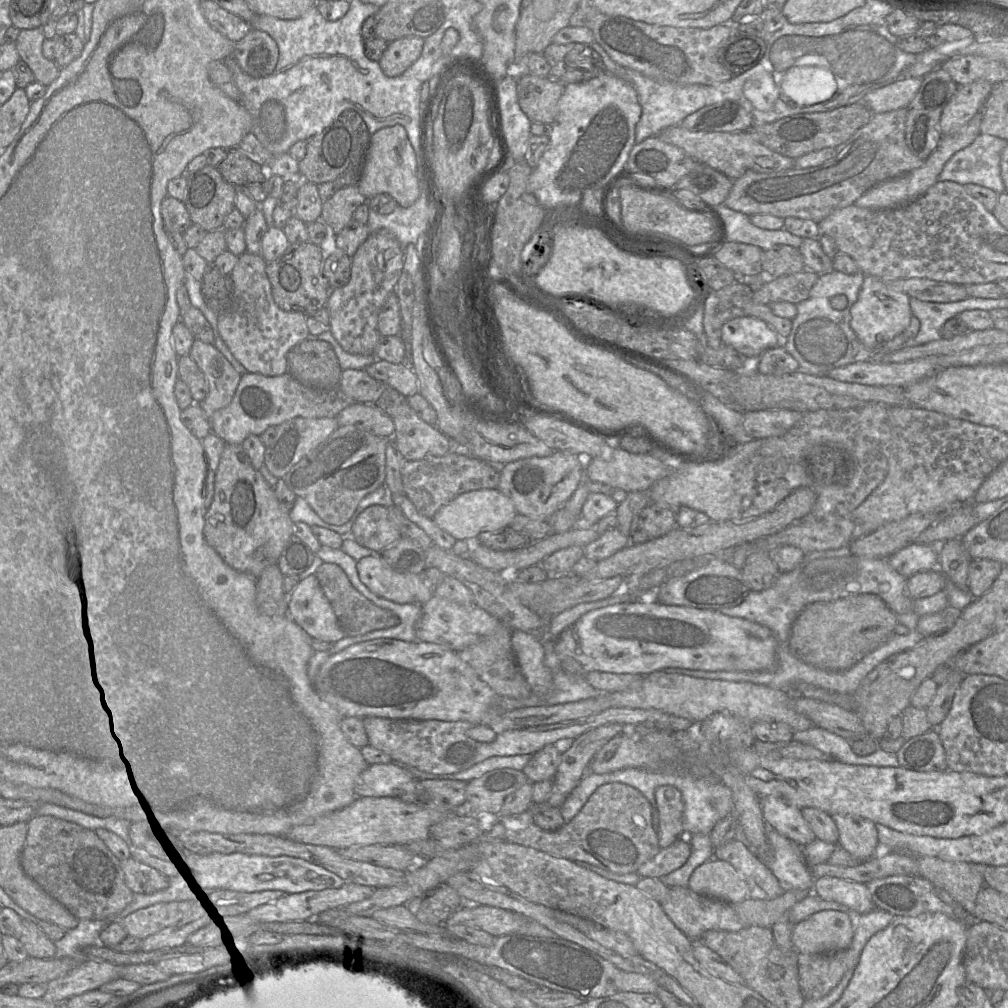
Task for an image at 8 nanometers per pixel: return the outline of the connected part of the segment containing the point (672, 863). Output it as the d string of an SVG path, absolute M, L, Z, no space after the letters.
M678 840L669 847L661 848L650 860L642 864L636 871L641 878L662 878L686 864L691 855L688 840Z

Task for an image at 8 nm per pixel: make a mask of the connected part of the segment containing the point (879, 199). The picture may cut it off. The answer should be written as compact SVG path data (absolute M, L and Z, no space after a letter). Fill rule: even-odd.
M981 111L956 132L942 136L936 149L926 159L924 165L902 176L883 181L862 194L854 205L869 209L892 209L908 204L923 195L931 186L937 183L937 178L941 173L946 162L959 150L969 146L980 134L982 120Z

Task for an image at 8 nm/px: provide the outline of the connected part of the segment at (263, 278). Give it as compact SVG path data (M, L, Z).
M246 251L238 257L229 277L232 282L231 305L217 315L218 332L235 359L249 373L281 376L287 373L287 353L309 334L306 319L301 313L281 310L273 300L271 284L260 254Z

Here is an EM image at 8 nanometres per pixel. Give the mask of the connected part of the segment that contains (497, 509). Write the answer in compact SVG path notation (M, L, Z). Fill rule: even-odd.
M497 488L469 491L441 507L432 520L456 540L477 539L483 532L500 530L510 525L517 511L512 501Z

